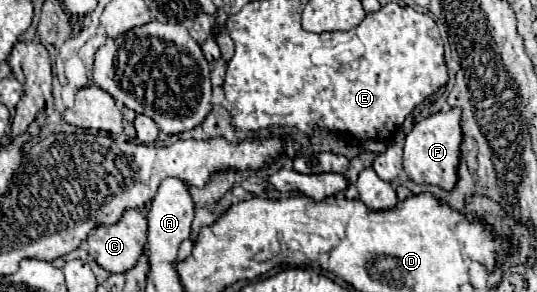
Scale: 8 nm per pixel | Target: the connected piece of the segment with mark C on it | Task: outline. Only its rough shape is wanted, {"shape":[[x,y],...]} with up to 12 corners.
{"shape":[[128,209],[86,239],[108,273],[126,273],[144,251],[146,217]]}

